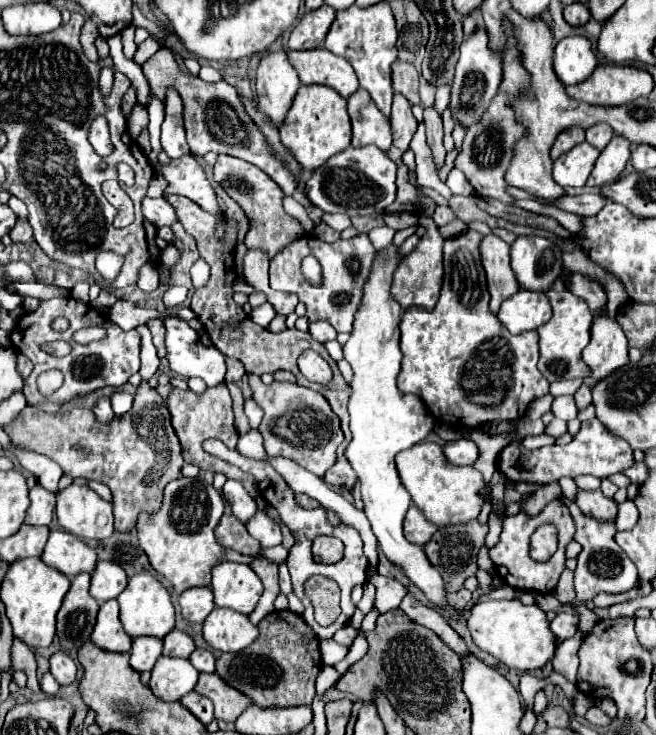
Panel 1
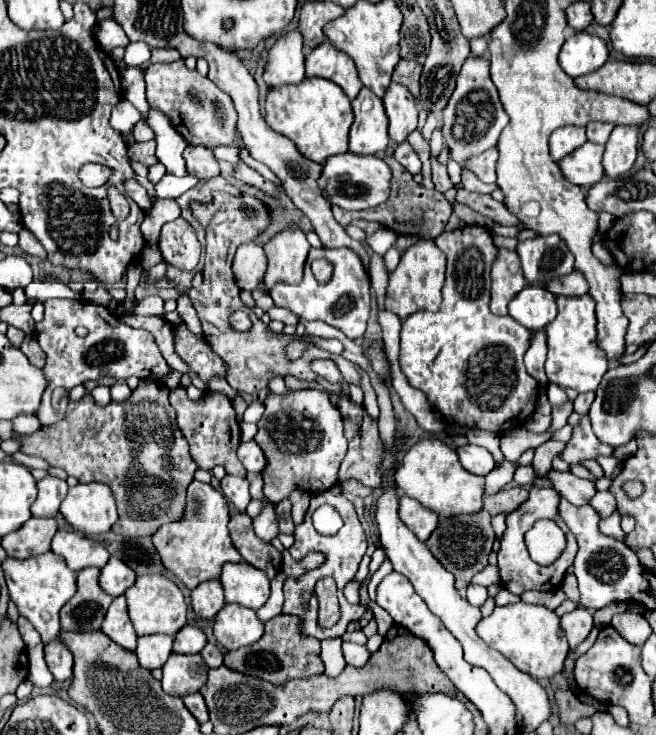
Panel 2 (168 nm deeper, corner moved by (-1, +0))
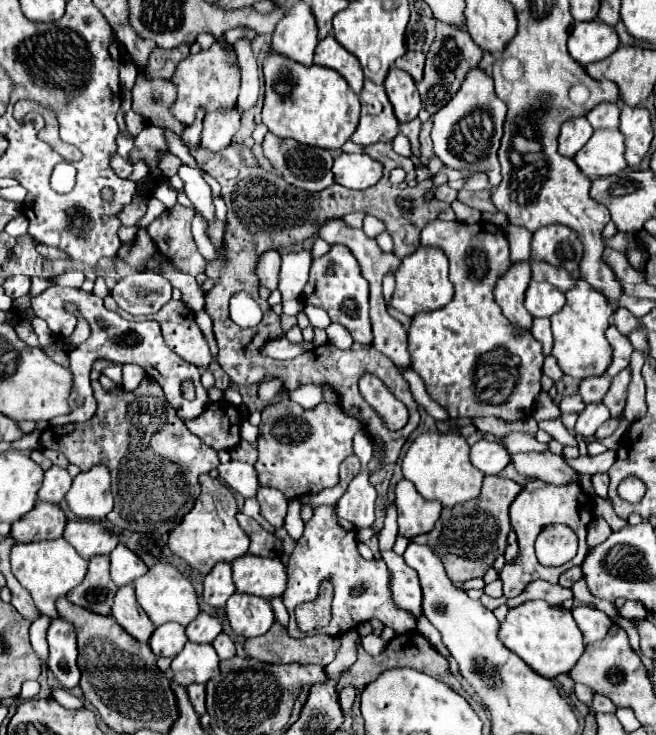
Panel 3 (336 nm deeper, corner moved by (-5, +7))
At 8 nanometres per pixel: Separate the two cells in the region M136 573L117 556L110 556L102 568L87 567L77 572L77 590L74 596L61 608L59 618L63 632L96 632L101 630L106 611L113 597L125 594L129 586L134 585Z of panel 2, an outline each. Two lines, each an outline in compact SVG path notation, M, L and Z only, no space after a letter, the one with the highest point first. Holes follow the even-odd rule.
M110 556L108 563L100 569L99 586L112 597L125 594L129 586L134 585L136 573L117 556Z
M87 567L77 572L77 590L74 596L61 608L59 618L63 632L96 632L101 630L106 611L112 603L113 597L109 596L99 586L100 569Z

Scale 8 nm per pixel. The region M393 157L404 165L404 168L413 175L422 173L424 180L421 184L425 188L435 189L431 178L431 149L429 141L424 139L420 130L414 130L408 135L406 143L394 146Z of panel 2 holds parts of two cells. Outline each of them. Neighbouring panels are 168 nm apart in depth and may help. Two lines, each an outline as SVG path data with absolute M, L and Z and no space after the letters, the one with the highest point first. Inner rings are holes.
M414 130L411 134L408 135L407 139L412 149L417 152L420 161L422 162L421 173L424 176L424 180L422 180L421 184L425 186L425 188L435 189L435 184L431 178L431 149L429 145L429 141L424 139L424 135L420 130Z
M406 141L406 143L397 144L394 146L393 157L400 162L400 164L404 165L404 168L408 170L413 175L421 172L422 162L418 157L417 152L412 149L412 146Z

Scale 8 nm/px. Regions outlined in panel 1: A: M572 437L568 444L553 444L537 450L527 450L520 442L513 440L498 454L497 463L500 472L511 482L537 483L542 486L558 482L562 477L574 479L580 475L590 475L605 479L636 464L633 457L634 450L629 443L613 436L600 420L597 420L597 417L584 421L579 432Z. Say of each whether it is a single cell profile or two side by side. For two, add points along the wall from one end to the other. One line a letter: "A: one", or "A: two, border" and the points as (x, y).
A: one

